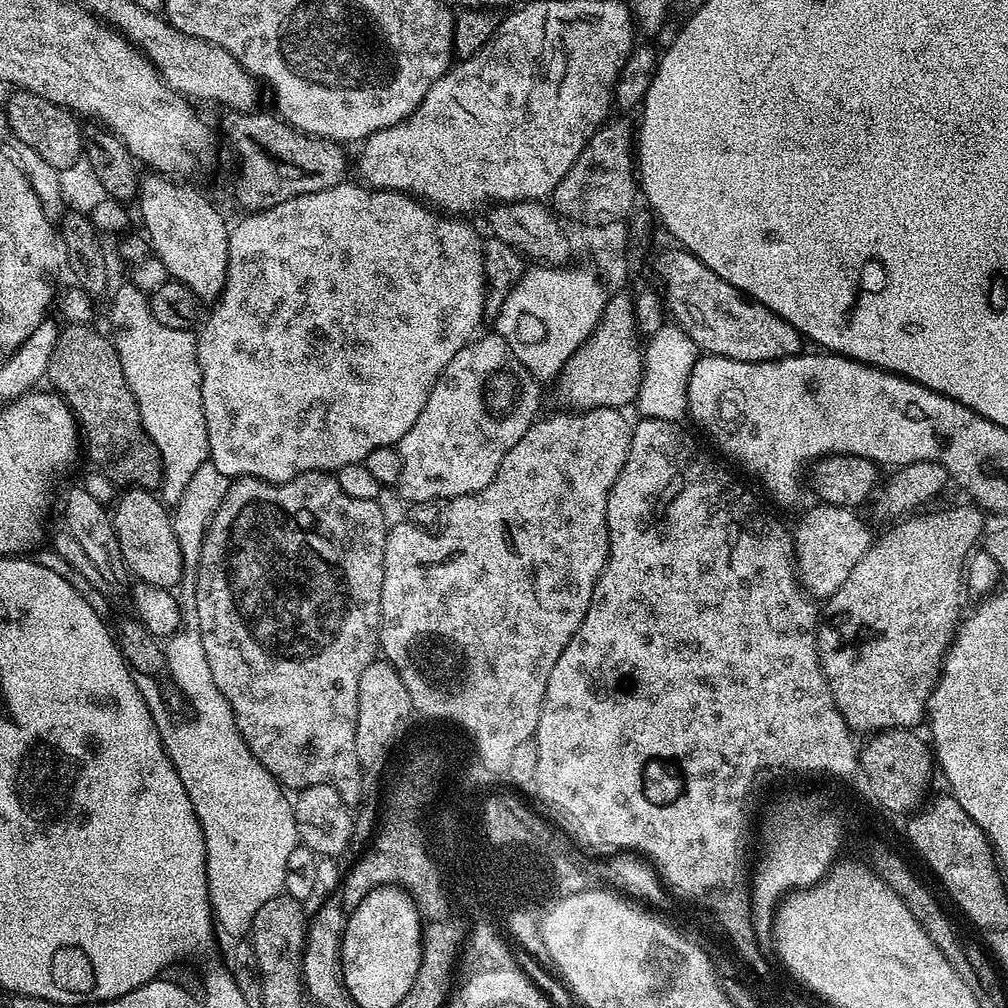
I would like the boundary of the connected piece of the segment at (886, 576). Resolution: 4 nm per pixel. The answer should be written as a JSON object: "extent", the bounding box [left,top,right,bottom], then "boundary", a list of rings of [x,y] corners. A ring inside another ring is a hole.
{"extent":[818,502,986,734],"boundary":[[[971,502],[963,503],[938,512],[924,510],[893,523],[896,525],[889,532],[873,539],[842,587],[827,597],[828,605],[822,608],[823,620],[818,628],[820,665],[834,702],[853,733],[875,734],[888,728],[912,730],[925,719],[928,700],[940,680],[944,655],[962,619],[960,591],[966,588],[966,565],[986,532],[985,513]]]}

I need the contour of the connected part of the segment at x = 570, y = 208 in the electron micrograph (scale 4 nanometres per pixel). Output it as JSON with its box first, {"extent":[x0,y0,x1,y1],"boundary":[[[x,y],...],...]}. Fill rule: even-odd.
{"extent":[550,119,638,226],"boundary":[[[609,119],[578,154],[574,166],[558,182],[550,197],[555,215],[565,216],[586,226],[627,221],[638,200],[638,156],[634,151],[634,128],[624,120]]]}

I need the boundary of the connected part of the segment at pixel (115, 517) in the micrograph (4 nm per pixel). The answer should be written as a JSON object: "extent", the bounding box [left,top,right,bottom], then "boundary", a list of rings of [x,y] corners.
{"extent":[112,488,184,589],"boundary":[[[128,488],[119,493],[112,512],[112,525],[122,546],[122,558],[129,573],[137,581],[175,589],[184,577],[182,550],[174,538],[174,526],[169,509],[159,495],[146,488]]]}

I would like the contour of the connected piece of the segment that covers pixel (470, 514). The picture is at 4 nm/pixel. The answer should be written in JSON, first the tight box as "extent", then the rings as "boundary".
{"extent":[380,408,632,770],"boundary":[[[589,408],[587,412],[577,412],[575,410],[560,410],[557,411],[557,416],[548,416],[545,418],[537,418],[530,430],[526,430],[526,434],[522,434],[522,438],[518,438],[518,446],[512,447],[506,454],[506,458],[502,458],[502,466],[498,466],[498,474],[494,478],[494,482],[490,482],[490,486],[486,486],[482,490],[478,490],[474,494],[466,494],[465,496],[457,496],[451,501],[446,508],[446,522],[448,518],[448,529],[445,532],[436,533],[436,530],[429,530],[427,527],[420,527],[409,522],[402,524],[393,523],[388,529],[388,537],[386,538],[386,550],[384,551],[384,573],[382,574],[382,614],[380,615],[380,647],[383,659],[396,668],[398,674],[401,675],[402,681],[406,684],[412,699],[412,707],[417,713],[429,716],[427,718],[432,722],[447,722],[449,725],[458,725],[466,730],[471,729],[475,732],[475,736],[479,741],[478,751],[481,757],[486,758],[490,762],[490,766],[495,770],[507,769],[508,763],[514,758],[514,750],[518,750],[518,746],[522,746],[522,742],[533,739],[538,726],[538,718],[542,714],[542,698],[546,698],[546,682],[550,678],[550,670],[554,670],[554,662],[558,662],[558,658],[562,654],[562,650],[566,650],[566,646],[570,642],[570,638],[574,638],[574,634],[578,630],[578,626],[582,626],[582,618],[586,618],[586,610],[590,606],[590,598],[594,594],[594,586],[598,582],[598,578],[602,574],[602,570],[608,561],[608,523],[606,522],[606,502],[610,490],[614,486],[614,482],[618,478],[618,474],[622,474],[622,466],[626,466],[628,461],[628,451],[630,450],[630,442],[632,441],[632,428],[630,420],[624,417],[623,411],[614,408]]]}

